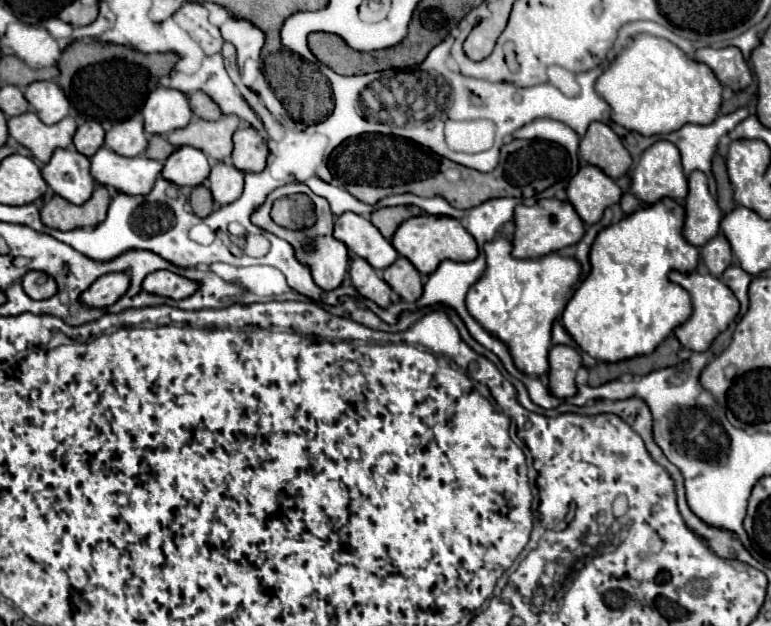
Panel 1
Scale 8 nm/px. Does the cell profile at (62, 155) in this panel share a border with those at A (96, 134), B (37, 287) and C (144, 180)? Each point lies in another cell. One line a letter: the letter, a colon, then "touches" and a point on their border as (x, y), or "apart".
A: touches (81, 152)
B: apart
C: touches (90, 172)

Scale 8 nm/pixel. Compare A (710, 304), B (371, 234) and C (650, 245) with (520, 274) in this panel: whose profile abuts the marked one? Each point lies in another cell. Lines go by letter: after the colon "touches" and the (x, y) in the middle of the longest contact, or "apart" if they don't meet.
A: apart
B: apart
C: touches (570, 297)

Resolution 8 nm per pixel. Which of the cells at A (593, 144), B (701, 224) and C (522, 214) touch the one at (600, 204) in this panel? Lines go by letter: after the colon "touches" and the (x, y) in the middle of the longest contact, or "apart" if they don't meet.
A: touches (602, 169)
B: apart
C: touches (575, 211)

